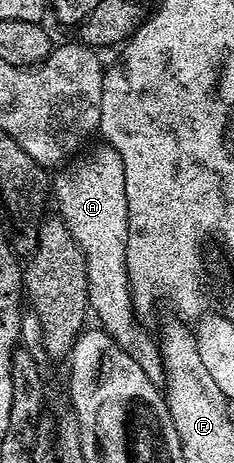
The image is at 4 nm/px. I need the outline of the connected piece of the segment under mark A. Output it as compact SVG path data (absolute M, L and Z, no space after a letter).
M107 143L100 144L100 147L94 147L88 151L83 150L80 154L77 154L74 158L71 158L66 164L63 164L58 170L58 174L53 176L52 179L52 197L54 200L54 205L57 205L58 215L64 226L70 231L71 235L80 245L80 250L84 253L84 258L87 263L87 291L88 291L88 304L89 310L95 315L97 315L100 322L99 326L101 329L113 339L120 347L124 348L132 358L139 364L142 371L147 371L148 369L164 369L164 359L161 353L161 348L158 346L157 340L150 337L149 333L138 323L136 317L138 318L138 313L135 308L135 302L132 299L132 289L129 287L129 273L128 267L126 265L126 249L129 243L129 207L126 202L126 179L125 179L125 168L122 166L121 156L118 155L115 148Z

